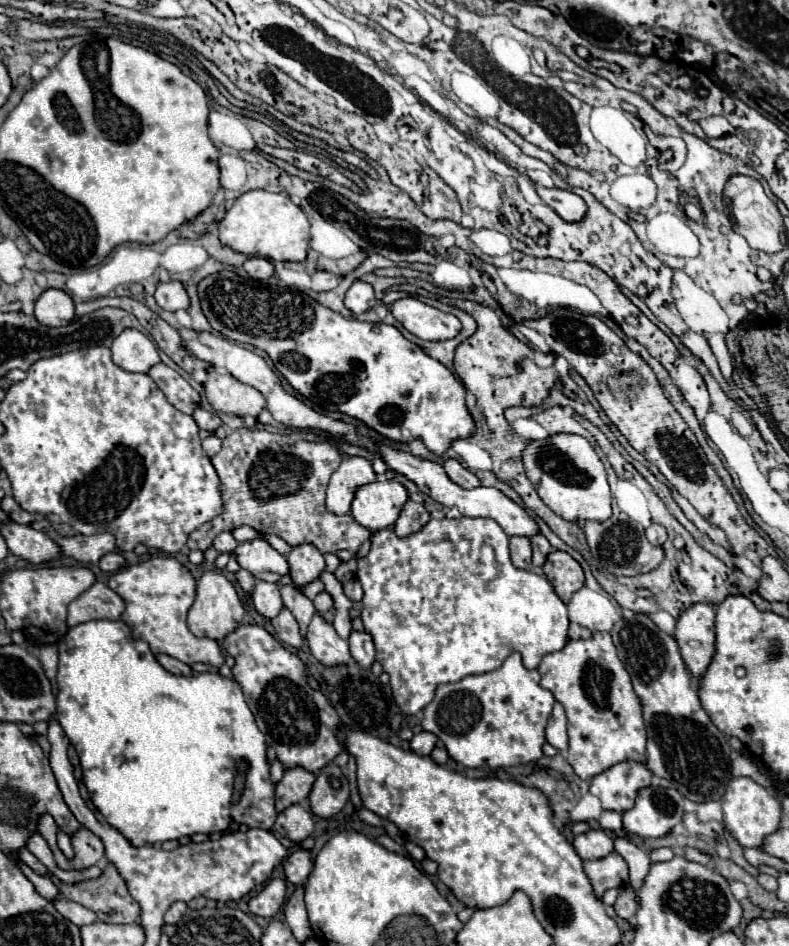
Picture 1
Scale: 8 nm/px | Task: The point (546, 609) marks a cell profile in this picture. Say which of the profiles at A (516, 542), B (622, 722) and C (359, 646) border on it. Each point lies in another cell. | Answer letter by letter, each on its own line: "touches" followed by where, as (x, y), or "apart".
A: touches (509, 552)
B: touches (551, 653)
C: touches (372, 643)

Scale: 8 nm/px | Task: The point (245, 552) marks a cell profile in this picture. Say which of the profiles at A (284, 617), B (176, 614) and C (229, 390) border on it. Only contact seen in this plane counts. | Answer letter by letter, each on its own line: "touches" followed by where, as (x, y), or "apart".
A: apart
B: apart
C: apart

